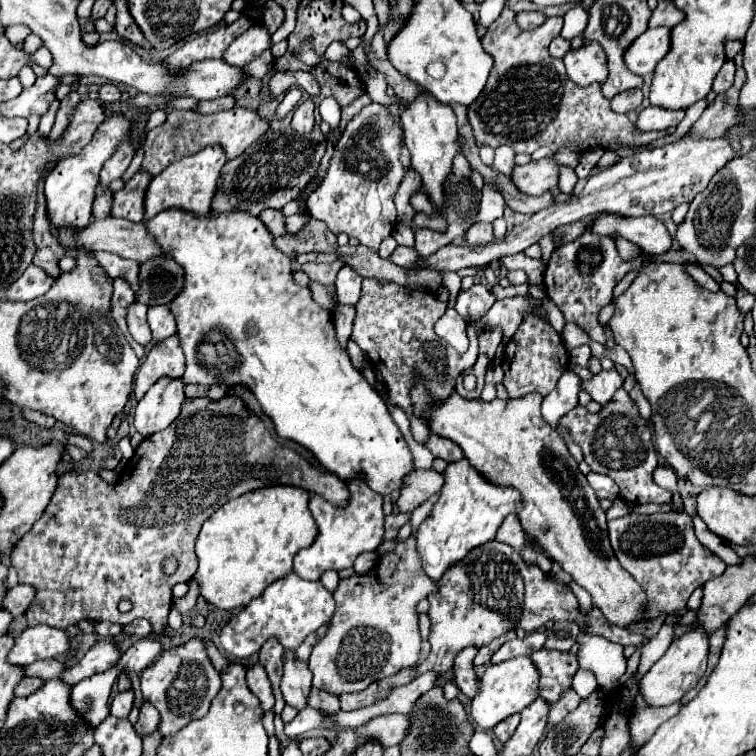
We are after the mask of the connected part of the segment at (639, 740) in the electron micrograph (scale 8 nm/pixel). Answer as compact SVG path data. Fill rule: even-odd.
M680 702L664 706L664 708L634 708L630 716L630 736L632 736L632 746L638 750L644 746L656 728L664 724L668 718L676 716L680 712Z

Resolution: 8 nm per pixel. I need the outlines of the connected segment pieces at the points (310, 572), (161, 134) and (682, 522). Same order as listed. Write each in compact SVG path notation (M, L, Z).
M360 476L346 480L350 498L346 506L336 508L328 504L324 496L310 496L310 512L318 524L318 538L310 548L300 550L294 556L294 572L306 580L320 580L326 570L344 570L352 568L354 560L362 552L374 552L384 540L384 512L382 512L382 496L374 494L374 490L360 480Z
M232 108L232 110L224 110L224 112L216 112L216 114L198 114L194 110L170 110L168 112L168 120L150 130L146 134L146 142L144 142L144 162L142 168L150 174L160 174L170 162L176 162L180 158L192 156L194 152L198 152L204 146L210 144L220 144L228 158L236 158L240 156L250 144L254 144L266 130L270 128L270 122L264 120L258 110L248 110L248 108Z
M666 512L666 514L650 514L650 516L626 514L624 518L608 522L608 534L610 534L610 544L614 548L614 554L620 566L628 570L632 578L636 578L636 582L646 594L646 604L640 614L646 620L654 620L660 614L674 614L678 610L684 610L690 594L698 586L704 586L708 580L720 576L726 570L726 564L698 542L694 534L692 518L686 512Z

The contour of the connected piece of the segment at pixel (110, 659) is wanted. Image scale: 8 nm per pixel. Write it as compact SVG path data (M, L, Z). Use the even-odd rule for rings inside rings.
M102 638L102 640L98 640L98 642L86 652L86 656L84 656L78 664L70 666L70 668L62 674L62 680L64 680L66 684L72 684L72 686L74 686L74 684L78 684L80 680L84 680L84 678L88 678L88 676L92 676L92 674L110 670L112 666L116 666L116 662L118 662L120 656L122 656L120 646L118 646L114 640Z

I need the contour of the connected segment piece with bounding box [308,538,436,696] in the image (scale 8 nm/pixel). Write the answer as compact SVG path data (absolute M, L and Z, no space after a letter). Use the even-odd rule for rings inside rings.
M408 538L406 542L398 544L388 556L382 556L368 574L362 574L362 576L354 574L350 578L340 580L340 586L334 592L336 612L330 620L330 630L314 646L310 662L308 662L314 674L312 686L340 696L344 692L360 692L380 678L392 676L402 668L416 666L418 654L420 654L420 630L418 630L416 604L424 600L430 592L436 592L436 582L424 576L414 538Z

